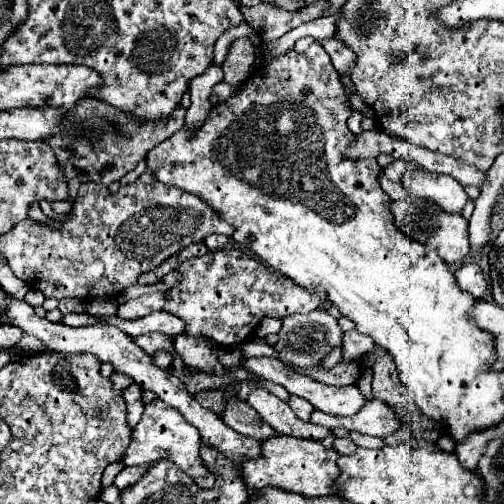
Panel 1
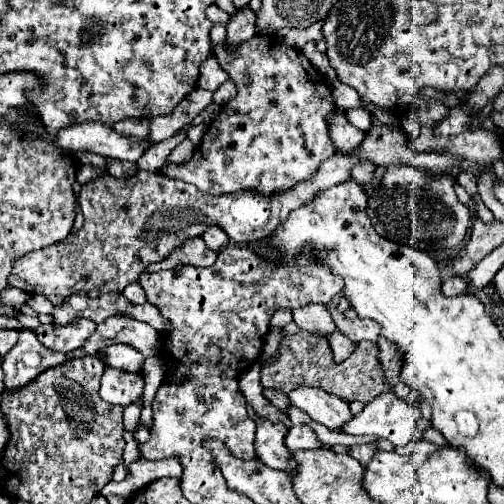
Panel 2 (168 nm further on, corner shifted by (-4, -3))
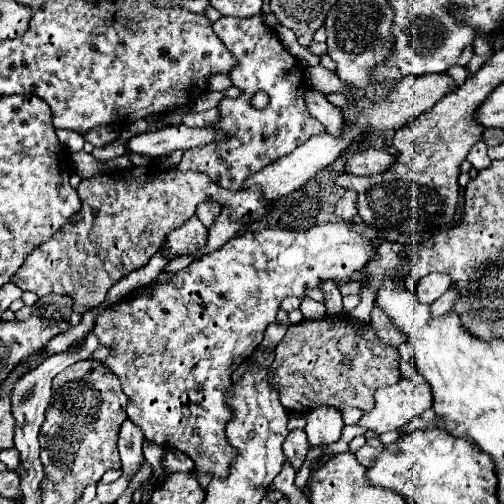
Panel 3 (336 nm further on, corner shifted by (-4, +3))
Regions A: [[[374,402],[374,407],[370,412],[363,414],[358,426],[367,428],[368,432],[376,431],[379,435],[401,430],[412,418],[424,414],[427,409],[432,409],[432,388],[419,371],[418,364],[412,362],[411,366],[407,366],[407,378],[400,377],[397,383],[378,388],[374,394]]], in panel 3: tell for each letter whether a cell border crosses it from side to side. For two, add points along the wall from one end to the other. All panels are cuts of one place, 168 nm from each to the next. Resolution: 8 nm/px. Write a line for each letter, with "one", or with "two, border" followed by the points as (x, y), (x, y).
A: one

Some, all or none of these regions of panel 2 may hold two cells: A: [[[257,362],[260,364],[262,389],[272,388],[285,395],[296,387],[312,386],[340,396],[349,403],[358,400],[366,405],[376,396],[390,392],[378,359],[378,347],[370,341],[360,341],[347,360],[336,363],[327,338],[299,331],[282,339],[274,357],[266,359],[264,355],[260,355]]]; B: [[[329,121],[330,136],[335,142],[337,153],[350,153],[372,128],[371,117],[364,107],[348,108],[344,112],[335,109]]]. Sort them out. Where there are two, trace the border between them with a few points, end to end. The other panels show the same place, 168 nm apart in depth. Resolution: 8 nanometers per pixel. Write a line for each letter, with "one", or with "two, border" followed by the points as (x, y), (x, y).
A: one
B: two, border (344, 112), (348, 120), (364, 133)

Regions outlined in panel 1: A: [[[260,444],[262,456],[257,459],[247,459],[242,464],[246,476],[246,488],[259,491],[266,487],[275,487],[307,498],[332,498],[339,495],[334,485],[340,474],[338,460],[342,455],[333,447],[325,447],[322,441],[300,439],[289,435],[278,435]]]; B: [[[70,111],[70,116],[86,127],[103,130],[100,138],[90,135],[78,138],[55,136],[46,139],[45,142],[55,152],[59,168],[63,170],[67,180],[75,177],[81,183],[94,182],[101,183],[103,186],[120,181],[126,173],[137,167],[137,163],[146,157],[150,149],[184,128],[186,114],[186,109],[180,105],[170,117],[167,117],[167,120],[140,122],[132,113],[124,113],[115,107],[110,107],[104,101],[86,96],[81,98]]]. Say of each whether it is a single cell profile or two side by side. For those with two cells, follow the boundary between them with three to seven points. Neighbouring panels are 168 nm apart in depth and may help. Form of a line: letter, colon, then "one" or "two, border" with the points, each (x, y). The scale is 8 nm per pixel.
A: one
B: one

